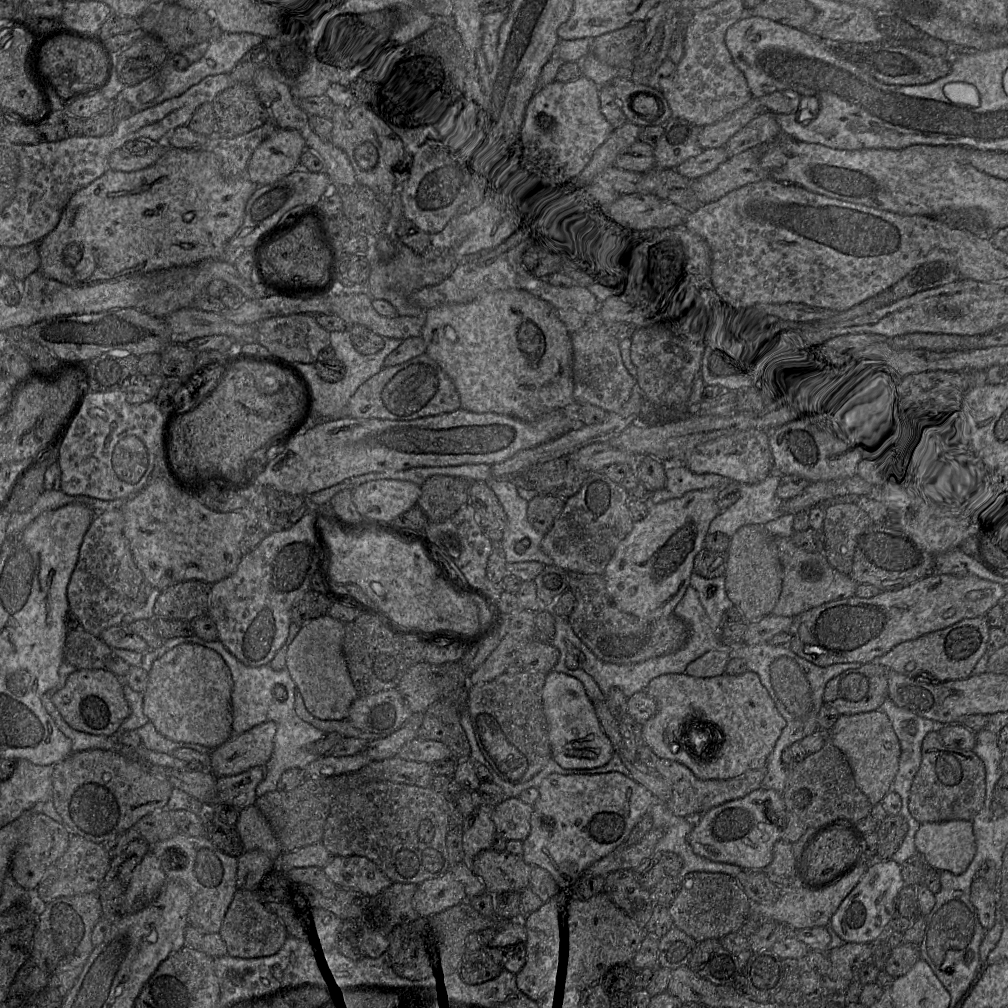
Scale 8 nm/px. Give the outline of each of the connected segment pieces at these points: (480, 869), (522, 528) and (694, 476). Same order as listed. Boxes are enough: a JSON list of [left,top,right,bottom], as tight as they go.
[[470,849,532,894],[487,479,553,565],[650,463,733,504]]

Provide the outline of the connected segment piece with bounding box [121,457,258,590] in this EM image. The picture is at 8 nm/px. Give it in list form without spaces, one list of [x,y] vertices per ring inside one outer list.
[[[156,457],[155,466],[151,473],[150,481],[147,486],[142,491],[126,499],[126,501],[122,503],[121,511],[125,522],[124,535],[129,541],[133,559],[137,567],[143,573],[147,582],[151,584],[153,588],[159,590],[163,590],[171,585],[187,580],[199,580],[212,585],[232,575],[237,570],[237,567],[242,557],[244,556],[241,550],[241,543],[245,535],[251,530],[251,528],[257,527],[258,518],[258,512],[251,506],[249,506],[247,509],[241,509],[234,512],[220,512],[208,508],[198,499],[198,497],[191,496],[183,491],[180,484],[174,478],[172,471],[169,471],[169,475],[167,475],[166,467],[162,460],[162,457]]]

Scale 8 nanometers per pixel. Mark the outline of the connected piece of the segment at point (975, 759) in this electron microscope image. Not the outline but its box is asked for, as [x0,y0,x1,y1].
[908,731,985,824]

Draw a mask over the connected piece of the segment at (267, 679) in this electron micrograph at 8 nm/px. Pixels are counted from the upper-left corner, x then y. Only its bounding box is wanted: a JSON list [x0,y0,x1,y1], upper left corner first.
[201,640,326,797]

